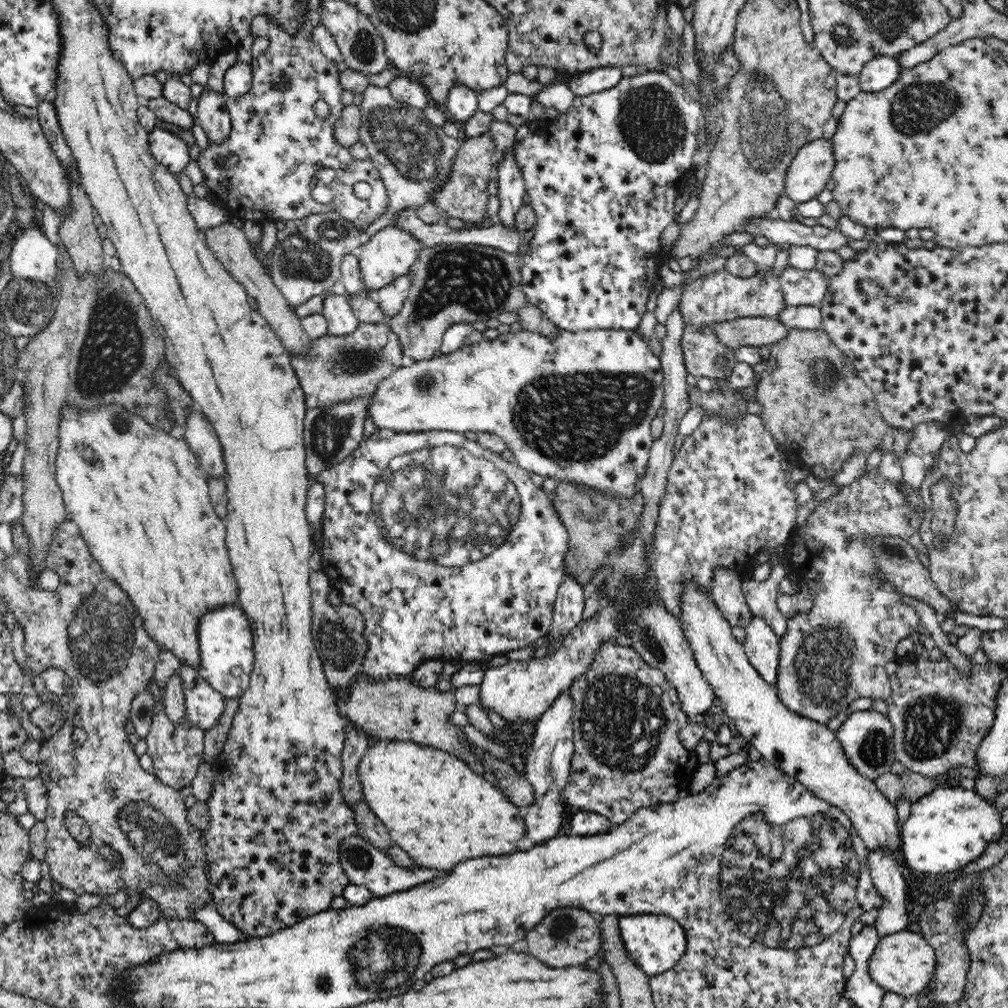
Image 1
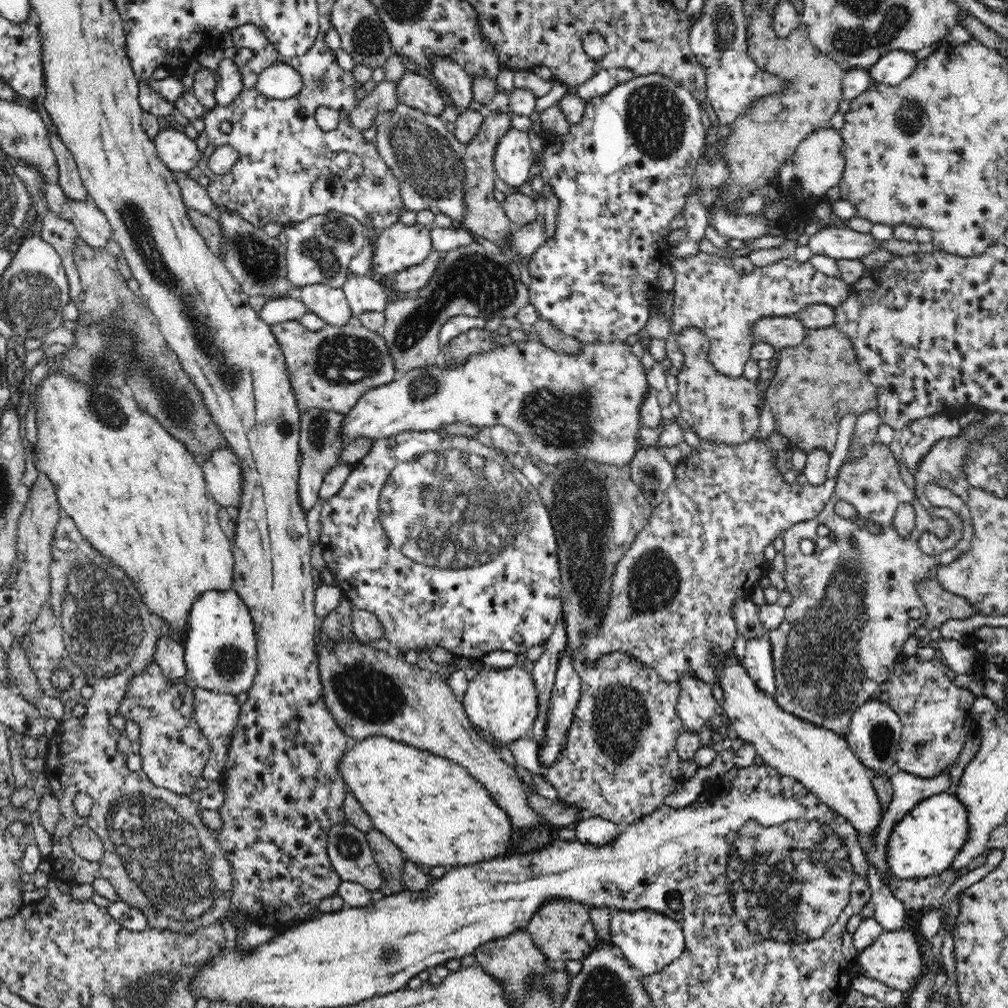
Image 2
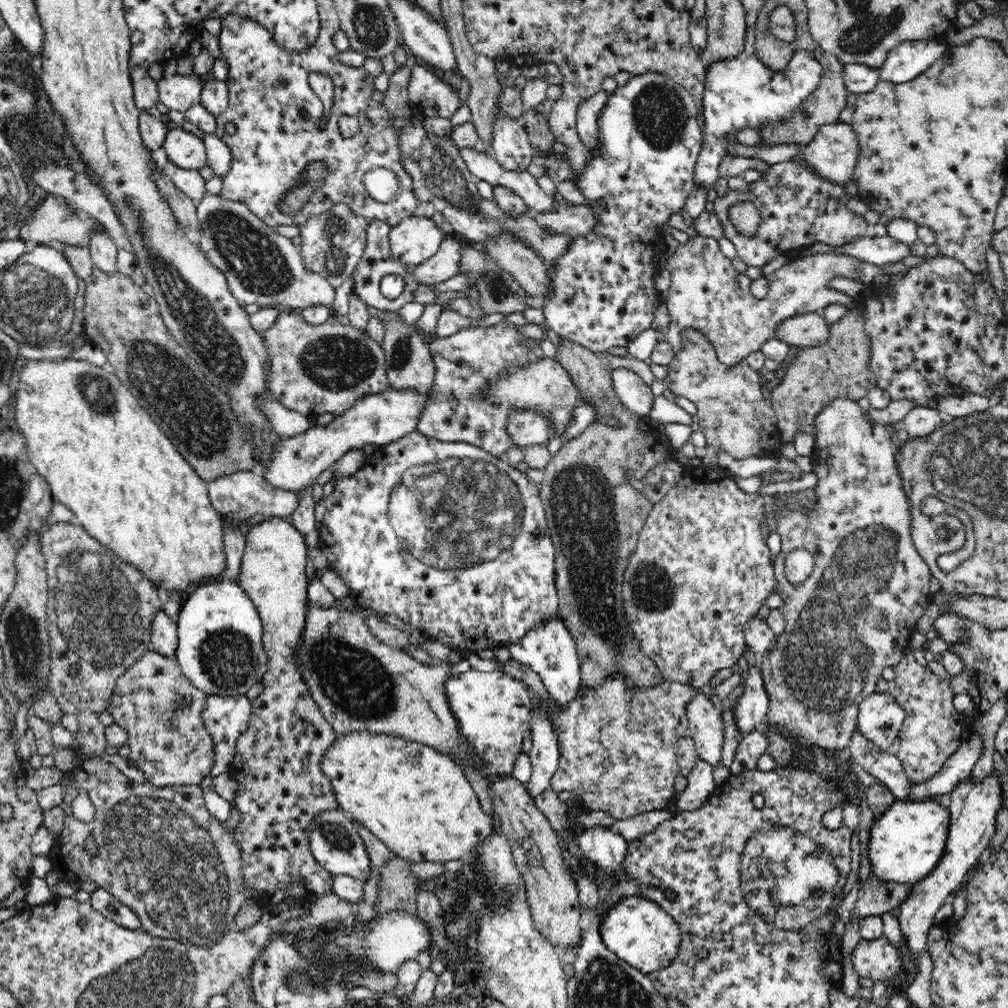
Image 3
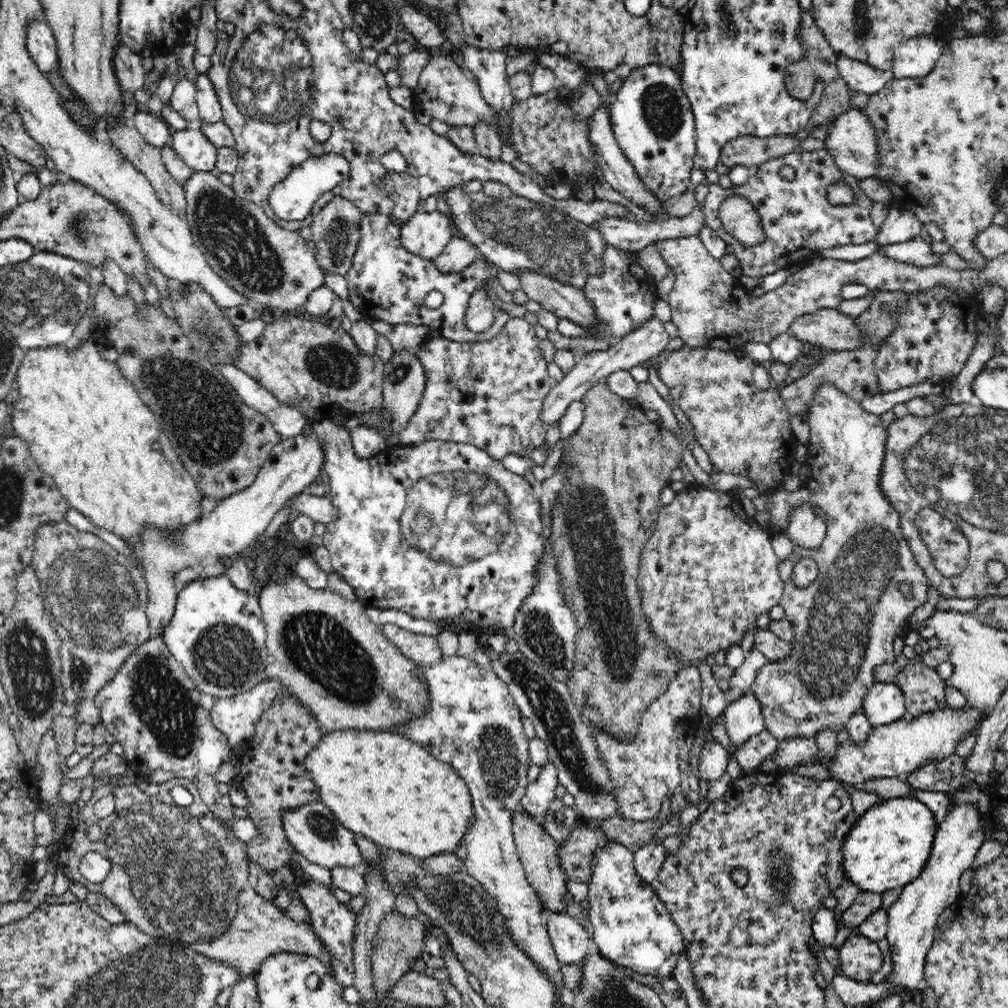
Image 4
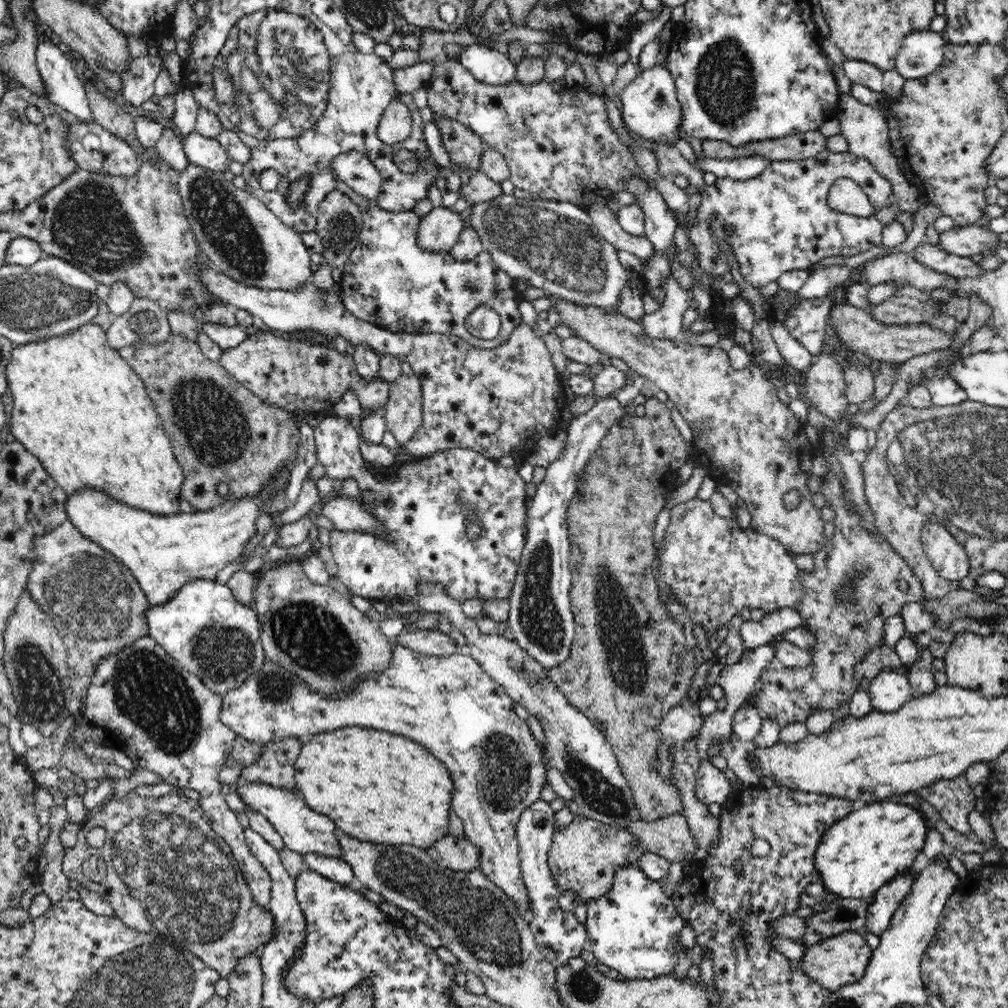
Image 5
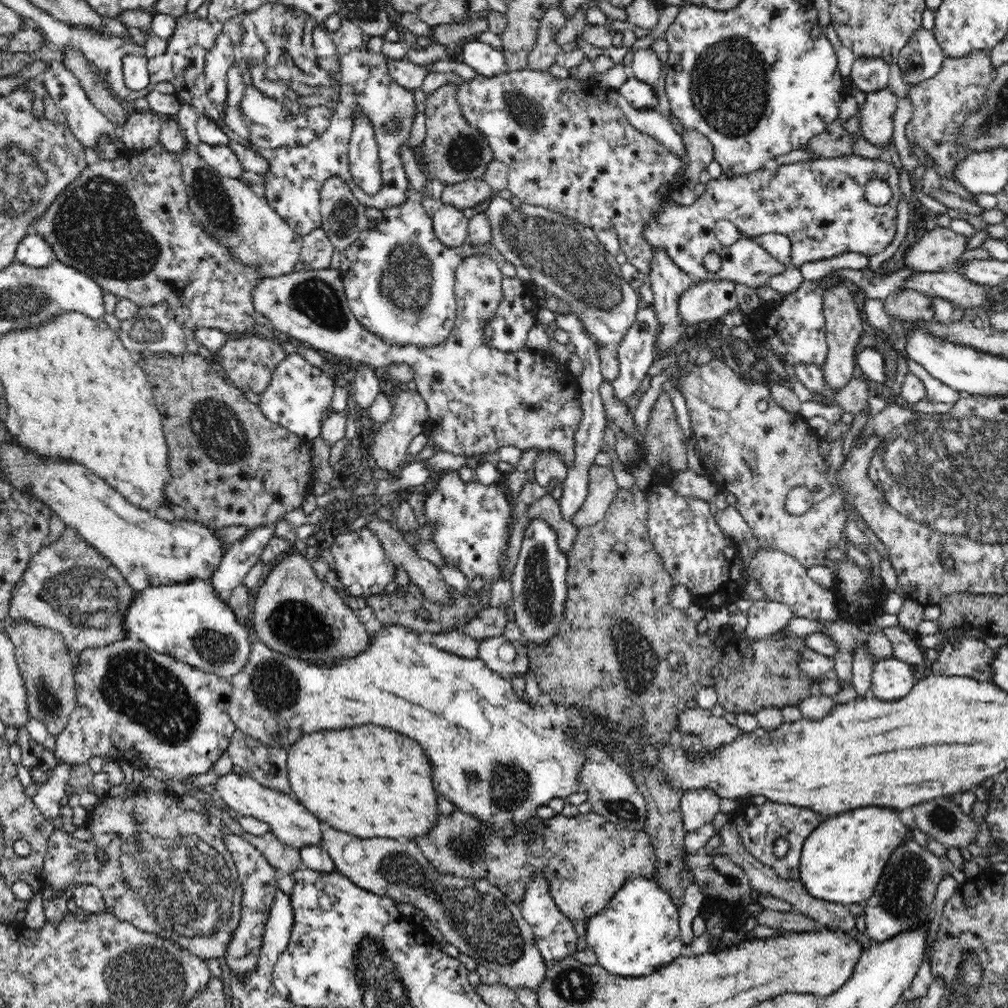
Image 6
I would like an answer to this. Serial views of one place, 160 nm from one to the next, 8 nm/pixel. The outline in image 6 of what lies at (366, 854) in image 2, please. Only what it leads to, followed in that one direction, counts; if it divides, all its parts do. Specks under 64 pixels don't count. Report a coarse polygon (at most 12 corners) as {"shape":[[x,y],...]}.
{"shape":[[238,771],[216,797],[268,823],[283,844],[322,844],[321,820],[281,790]]}

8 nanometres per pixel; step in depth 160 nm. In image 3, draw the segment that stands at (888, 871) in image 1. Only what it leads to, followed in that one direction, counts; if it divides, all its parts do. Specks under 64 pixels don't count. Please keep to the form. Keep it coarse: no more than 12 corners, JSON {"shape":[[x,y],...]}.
{"shape":[[972,734],[932,778],[912,782],[910,796],[922,801],[948,796],[960,780],[971,776],[984,742]]}

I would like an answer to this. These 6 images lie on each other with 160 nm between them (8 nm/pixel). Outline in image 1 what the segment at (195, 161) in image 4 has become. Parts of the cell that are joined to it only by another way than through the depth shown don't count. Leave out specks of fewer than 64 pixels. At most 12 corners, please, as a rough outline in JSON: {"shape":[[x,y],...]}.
{"shape":[[172,132],[149,134],[154,159],[175,176],[191,162],[188,144]]}

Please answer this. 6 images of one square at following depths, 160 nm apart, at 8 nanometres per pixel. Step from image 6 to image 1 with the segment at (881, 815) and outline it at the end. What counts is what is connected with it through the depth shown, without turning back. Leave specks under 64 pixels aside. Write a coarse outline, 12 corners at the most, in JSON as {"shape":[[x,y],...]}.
{"shape":[[938,786],[910,806],[901,854],[947,874],[1002,834],[995,802]]}

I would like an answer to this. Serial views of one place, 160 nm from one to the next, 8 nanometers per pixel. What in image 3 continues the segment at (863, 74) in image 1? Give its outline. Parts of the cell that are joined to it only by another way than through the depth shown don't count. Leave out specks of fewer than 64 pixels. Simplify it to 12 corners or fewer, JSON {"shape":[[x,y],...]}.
{"shape":[[935,39],[904,41],[877,69],[879,80],[914,80],[943,55]]}

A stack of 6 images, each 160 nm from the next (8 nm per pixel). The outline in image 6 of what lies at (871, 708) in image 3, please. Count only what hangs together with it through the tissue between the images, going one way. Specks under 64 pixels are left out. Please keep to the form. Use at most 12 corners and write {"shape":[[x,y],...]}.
{"shape":[[896,658],[873,663],[877,699],[904,698],[920,671]]}

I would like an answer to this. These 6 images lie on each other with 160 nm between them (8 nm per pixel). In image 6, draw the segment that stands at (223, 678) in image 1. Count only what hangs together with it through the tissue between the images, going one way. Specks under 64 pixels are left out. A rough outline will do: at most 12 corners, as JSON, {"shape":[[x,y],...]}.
{"shape":[[206,579],[136,592],[128,639],[224,679],[255,638]]}

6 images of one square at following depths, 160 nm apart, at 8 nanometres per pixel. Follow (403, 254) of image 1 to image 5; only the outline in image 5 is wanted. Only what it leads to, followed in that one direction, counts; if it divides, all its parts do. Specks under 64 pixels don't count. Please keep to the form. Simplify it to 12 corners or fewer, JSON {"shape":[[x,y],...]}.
{"shape":[[444,206],[420,220],[417,244],[450,252],[465,216]]}

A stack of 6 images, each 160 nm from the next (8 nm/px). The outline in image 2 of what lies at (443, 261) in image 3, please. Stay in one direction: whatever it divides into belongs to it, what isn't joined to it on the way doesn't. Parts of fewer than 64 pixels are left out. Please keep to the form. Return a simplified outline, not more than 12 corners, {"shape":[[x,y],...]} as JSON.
{"shape":[[433,251],[424,262],[392,274],[400,297],[424,288],[440,264]]}

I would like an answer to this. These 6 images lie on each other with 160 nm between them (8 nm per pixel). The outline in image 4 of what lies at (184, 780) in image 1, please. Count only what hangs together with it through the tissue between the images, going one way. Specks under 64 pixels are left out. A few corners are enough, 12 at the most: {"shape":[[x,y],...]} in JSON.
{"shape":[[152,634],[93,696],[129,770],[191,780],[228,829],[232,754]]}

